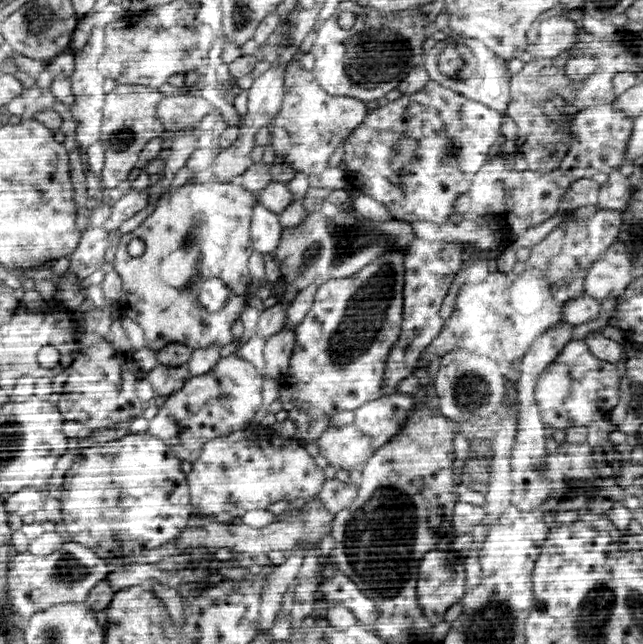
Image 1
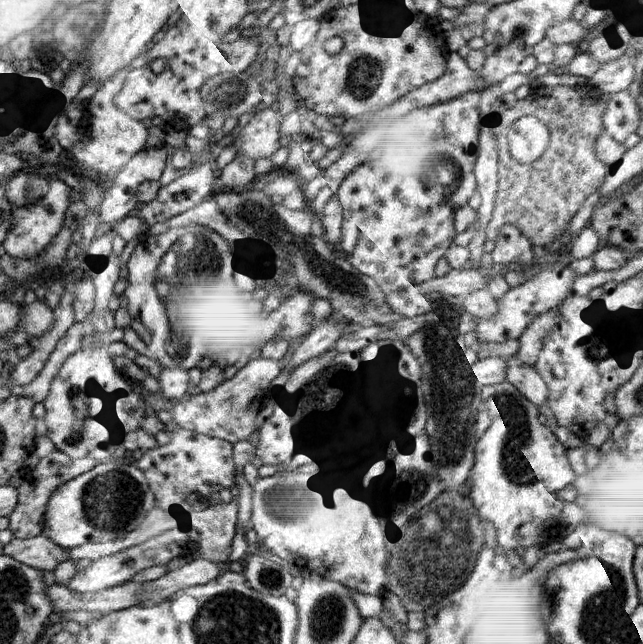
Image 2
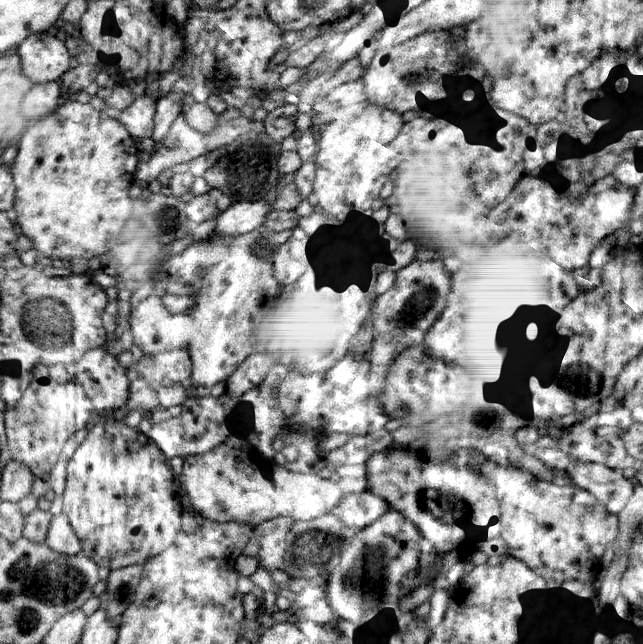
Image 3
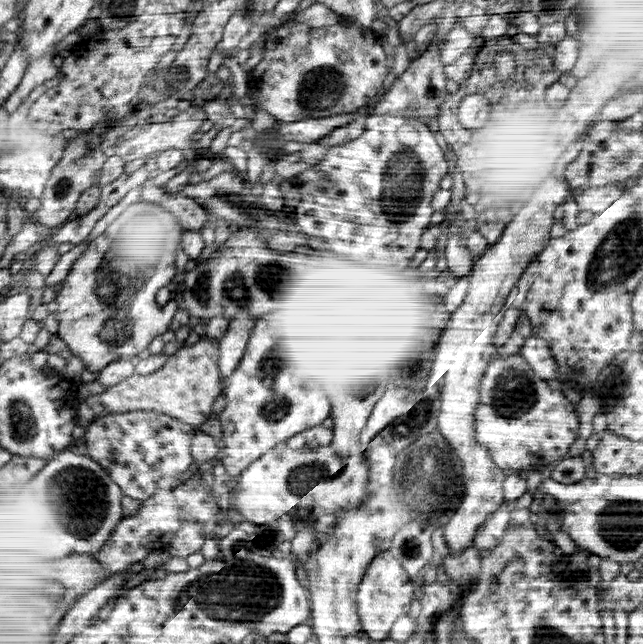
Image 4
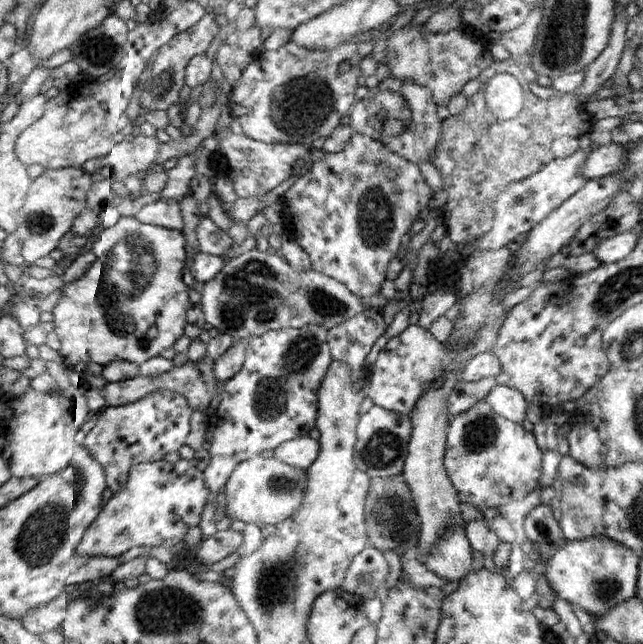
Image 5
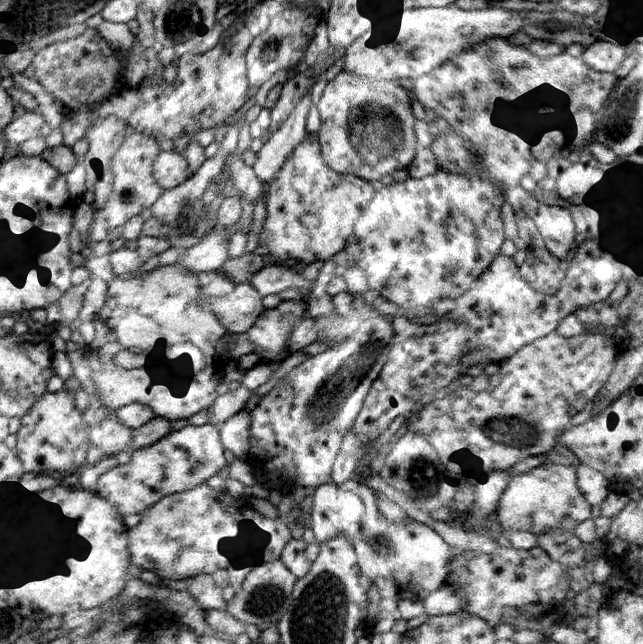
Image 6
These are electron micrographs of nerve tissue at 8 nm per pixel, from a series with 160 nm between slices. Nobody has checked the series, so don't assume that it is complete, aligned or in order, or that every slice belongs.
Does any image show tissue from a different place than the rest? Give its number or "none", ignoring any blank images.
none

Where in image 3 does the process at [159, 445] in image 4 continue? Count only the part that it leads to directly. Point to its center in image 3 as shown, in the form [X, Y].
[204, 423]

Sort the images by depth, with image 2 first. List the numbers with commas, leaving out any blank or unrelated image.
2, 4, 5, 1, 6, 3

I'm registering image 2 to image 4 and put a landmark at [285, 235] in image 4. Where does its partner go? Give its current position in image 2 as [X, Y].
[342, 281]

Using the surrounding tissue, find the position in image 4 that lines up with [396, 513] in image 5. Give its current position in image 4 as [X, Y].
[431, 475]

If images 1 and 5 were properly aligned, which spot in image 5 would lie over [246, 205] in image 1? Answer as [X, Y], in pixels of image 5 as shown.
[178, 246]

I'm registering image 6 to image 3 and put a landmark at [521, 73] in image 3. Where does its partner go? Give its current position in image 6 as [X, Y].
[475, 134]

